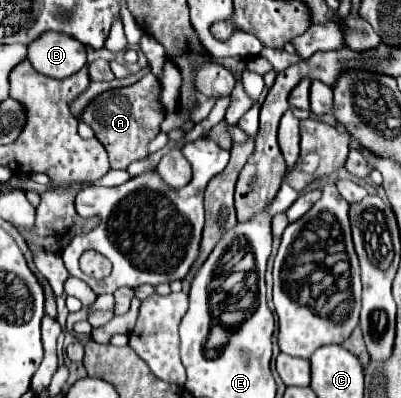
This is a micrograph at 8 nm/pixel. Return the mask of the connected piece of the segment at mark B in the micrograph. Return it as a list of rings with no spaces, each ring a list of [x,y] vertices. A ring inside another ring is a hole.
[[[45,32],[29,44],[29,62],[49,78],[69,78],[87,64],[85,46],[67,34]]]

